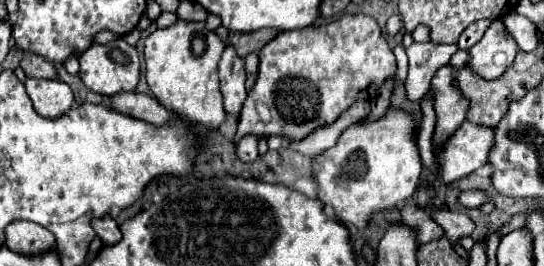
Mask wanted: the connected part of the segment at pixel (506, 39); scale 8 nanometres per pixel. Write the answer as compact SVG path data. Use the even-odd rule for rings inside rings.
M495 20L485 30L483 38L467 52L469 58L465 66L483 80L495 80L513 64L519 46L515 44L513 36L505 30L505 26L499 20Z

